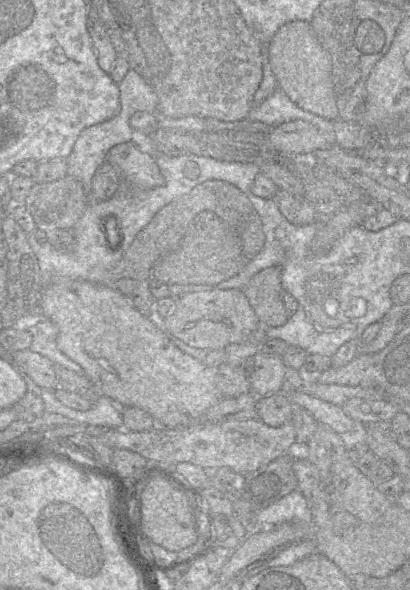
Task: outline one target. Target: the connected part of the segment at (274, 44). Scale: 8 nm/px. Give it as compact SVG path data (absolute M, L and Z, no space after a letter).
M294 20L282 25L268 43L269 62L286 95L299 107L326 119L338 118L329 54L318 41L310 22Z

